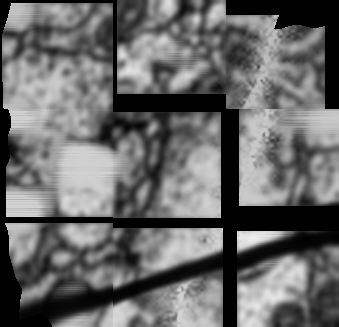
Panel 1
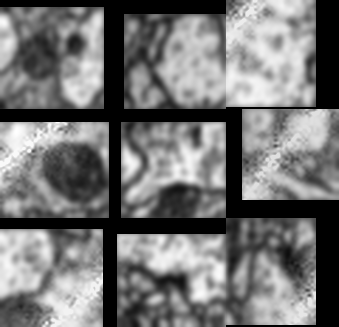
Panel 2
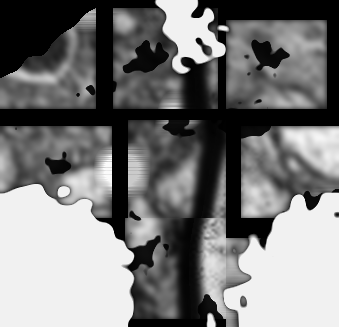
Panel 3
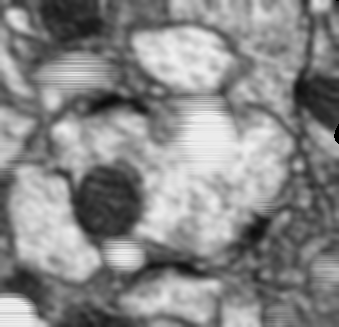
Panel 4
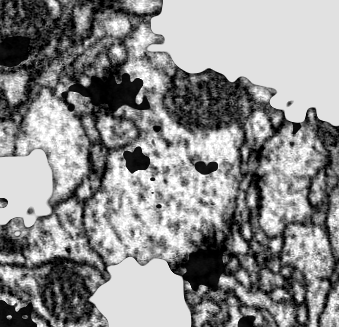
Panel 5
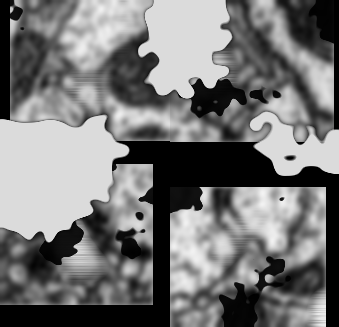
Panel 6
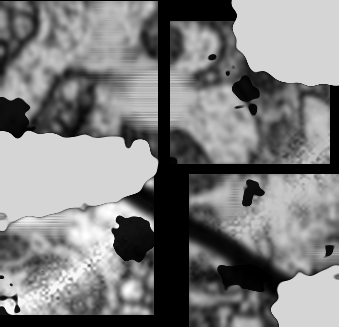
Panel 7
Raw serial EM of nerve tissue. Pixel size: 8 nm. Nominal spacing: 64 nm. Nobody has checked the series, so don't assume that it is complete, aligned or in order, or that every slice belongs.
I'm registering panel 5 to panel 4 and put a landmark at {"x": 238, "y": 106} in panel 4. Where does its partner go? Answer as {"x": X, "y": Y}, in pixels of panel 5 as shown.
{"x": 87, "y": 205}

